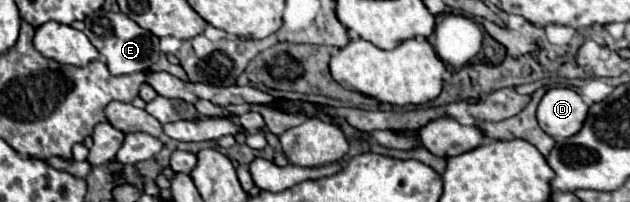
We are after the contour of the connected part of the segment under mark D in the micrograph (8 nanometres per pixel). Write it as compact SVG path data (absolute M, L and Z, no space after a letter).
M568 87L548 89L538 103L538 123L550 137L570 137L580 131L588 113L582 95Z

